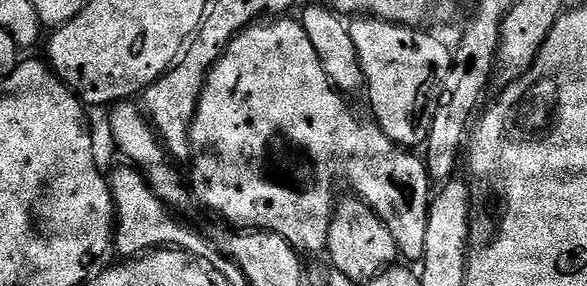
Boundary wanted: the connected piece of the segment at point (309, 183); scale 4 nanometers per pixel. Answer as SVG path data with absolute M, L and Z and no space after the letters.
M270 18L265 22L255 22L250 27L245 28L237 38L230 42L224 50L224 54L214 63L214 69L206 76L206 85L200 94L198 109L194 115L194 121L190 123L190 154L192 163L189 165L188 184L192 189L192 196L206 208L211 208L218 216L223 216L227 225L239 230L249 230L259 228L265 232L275 232L284 238L293 248L297 248L299 253L306 252L326 252L326 239L328 238L328 226L330 219L334 216L336 199L334 200L334 180L333 176L339 176L357 199L363 200L376 215L392 230L392 238L396 238L399 257L403 261L414 260L421 262L424 258L424 245L428 234L428 210L432 199L432 181L426 171L426 162L421 155L413 151L401 148L380 126L375 124L369 115L361 116L347 97L334 87L334 83L324 72L324 66L320 64L320 54L316 54L316 46L308 39L308 34L304 34L301 23L297 19L290 18Z

